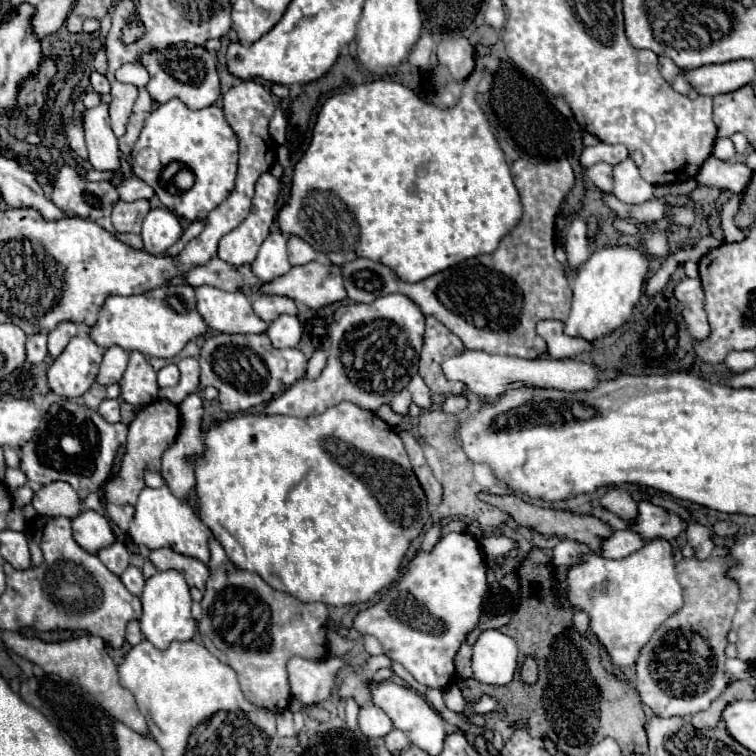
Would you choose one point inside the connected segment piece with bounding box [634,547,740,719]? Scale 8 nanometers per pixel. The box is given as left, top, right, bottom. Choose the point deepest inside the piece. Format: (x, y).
(680, 671)

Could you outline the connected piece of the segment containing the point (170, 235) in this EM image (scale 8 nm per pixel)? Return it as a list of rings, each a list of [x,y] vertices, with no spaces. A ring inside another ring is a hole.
[[[150,209],[142,227],[142,241],[148,253],[160,255],[172,247],[182,235],[182,227],[178,217],[170,209]]]

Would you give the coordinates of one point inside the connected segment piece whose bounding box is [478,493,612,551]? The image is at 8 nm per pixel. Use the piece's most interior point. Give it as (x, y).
(548, 522)

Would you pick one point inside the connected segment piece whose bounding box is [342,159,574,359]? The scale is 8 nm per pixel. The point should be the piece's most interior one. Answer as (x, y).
(492, 302)

